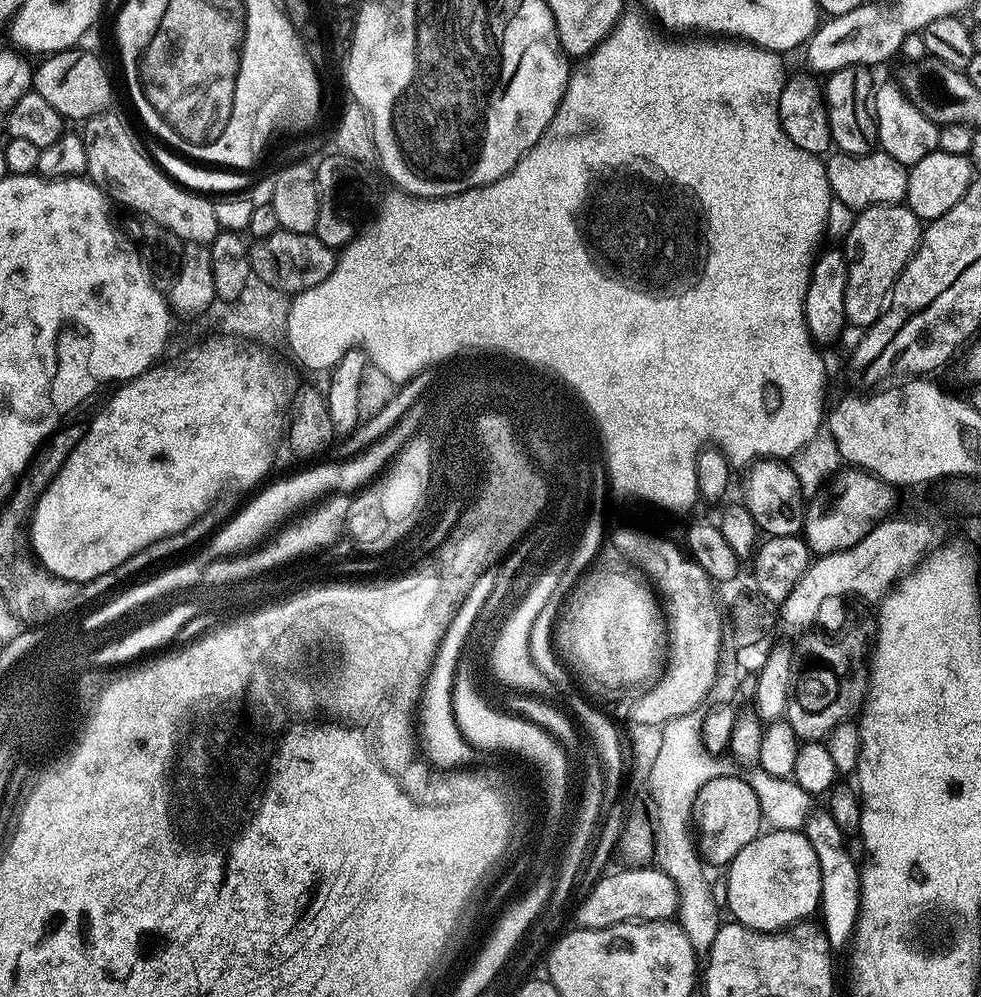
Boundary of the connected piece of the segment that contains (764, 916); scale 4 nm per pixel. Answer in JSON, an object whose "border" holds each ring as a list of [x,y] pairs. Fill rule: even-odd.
{"border":[[[765,831],[739,850],[726,871],[731,919],[753,932],[776,934],[791,929],[791,924],[819,909],[818,857],[803,831]]]}

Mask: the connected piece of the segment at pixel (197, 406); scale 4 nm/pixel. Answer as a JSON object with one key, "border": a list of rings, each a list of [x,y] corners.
{"border":[[[205,339],[202,344],[196,344],[188,348],[177,360],[169,364],[157,363],[155,366],[143,372],[135,380],[121,383],[120,396],[116,396],[84,430],[82,442],[66,458],[62,470],[50,482],[48,488],[40,493],[34,511],[30,516],[30,548],[41,568],[51,572],[53,576],[64,580],[78,580],[85,582],[98,578],[126,562],[134,554],[138,554],[146,546],[158,539],[174,535],[190,526],[193,521],[193,510],[199,507],[200,502],[207,496],[212,496],[215,487],[220,485],[220,480],[225,480],[230,474],[242,474],[243,480],[253,480],[263,468],[271,469],[274,452],[270,448],[270,442],[276,440],[276,404],[278,402],[278,378],[281,369],[276,369],[268,361],[269,354],[256,346],[235,348],[233,344],[214,344]]]}

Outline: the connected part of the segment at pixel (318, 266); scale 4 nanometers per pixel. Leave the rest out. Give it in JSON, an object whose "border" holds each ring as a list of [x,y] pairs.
{"border":[[[280,228],[266,239],[257,240],[251,245],[250,259],[251,275],[257,281],[269,283],[282,293],[295,294],[330,278],[338,263],[338,252],[311,232],[291,232]]]}

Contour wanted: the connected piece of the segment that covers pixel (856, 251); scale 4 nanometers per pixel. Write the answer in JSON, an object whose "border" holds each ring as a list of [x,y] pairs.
{"border":[[[903,203],[875,204],[857,216],[860,217],[849,226],[848,237],[842,243],[848,264],[844,319],[859,330],[866,330],[883,314],[896,279],[920,247],[922,222]]]}

